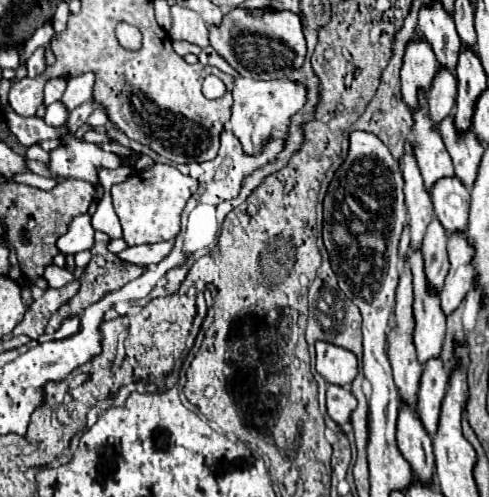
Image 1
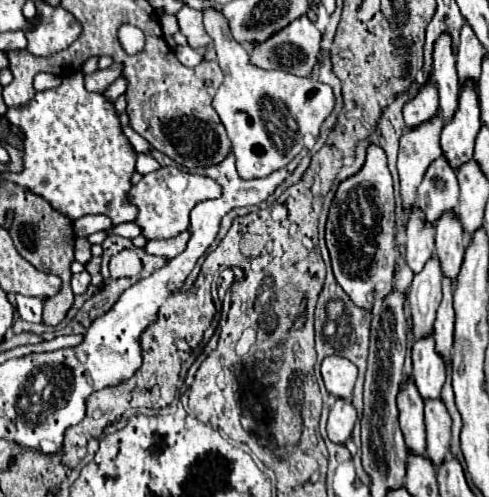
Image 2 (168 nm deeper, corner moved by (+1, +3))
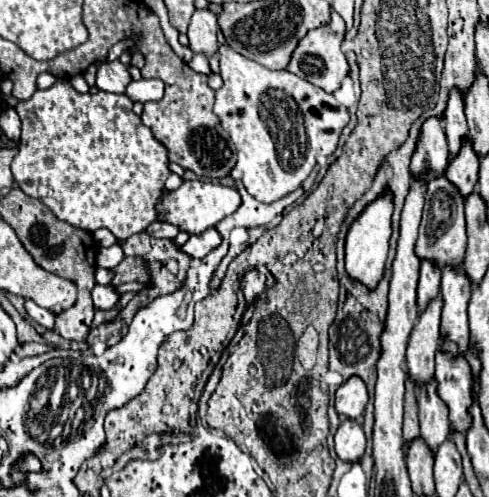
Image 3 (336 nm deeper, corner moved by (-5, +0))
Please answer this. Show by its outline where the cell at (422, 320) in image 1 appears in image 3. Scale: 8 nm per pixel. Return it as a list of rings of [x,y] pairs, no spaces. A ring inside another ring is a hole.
[[[432,379],[418,393],[418,417],[420,417],[420,435],[434,451],[442,441],[450,437],[448,425],[448,405],[436,397],[436,381]]]

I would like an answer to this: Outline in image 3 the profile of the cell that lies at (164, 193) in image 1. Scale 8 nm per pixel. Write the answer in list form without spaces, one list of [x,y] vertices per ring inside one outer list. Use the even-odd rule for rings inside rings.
[[[196,179],[196,181],[182,181],[182,185],[174,191],[164,191],[156,203],[156,211],[158,211],[158,221],[172,223],[184,233],[198,235],[214,227],[218,221],[222,221],[230,213],[234,213],[238,205],[240,205],[240,195],[234,187],[214,185],[214,183]]]

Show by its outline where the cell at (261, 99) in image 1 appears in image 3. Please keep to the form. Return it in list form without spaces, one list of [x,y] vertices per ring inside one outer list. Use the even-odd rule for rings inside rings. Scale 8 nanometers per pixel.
[[[220,45],[218,53],[224,85],[216,91],[214,113],[236,145],[236,167],[242,171],[246,191],[258,201],[272,203],[300,187],[320,155],[334,153],[340,131],[348,125],[348,109],[332,93],[294,73],[268,69],[236,53],[230,45]]]

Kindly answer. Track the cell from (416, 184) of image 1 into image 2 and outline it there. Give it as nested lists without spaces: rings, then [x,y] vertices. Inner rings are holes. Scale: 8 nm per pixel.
[[[414,208],[414,214],[410,214],[410,222],[406,224],[406,262],[414,274],[418,274],[434,256],[434,250],[434,230],[422,226],[422,214]]]

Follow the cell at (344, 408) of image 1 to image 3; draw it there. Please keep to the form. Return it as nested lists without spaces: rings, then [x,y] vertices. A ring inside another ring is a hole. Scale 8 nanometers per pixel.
[[[342,419],[334,435],[334,443],[336,443],[336,453],[340,459],[350,463],[358,461],[366,447],[366,437],[360,423],[352,419]]]

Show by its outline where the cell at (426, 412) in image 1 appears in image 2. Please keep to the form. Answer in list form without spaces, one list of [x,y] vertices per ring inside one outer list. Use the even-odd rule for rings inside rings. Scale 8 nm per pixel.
[[[442,400],[424,402],[424,420],[428,434],[426,456],[434,466],[440,466],[450,456],[450,426],[452,426],[452,420]]]

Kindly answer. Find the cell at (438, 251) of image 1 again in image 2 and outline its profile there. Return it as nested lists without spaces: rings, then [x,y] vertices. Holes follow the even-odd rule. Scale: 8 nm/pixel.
[[[430,258],[422,274],[416,274],[408,292],[410,316],[412,316],[412,338],[428,338],[434,326],[436,308],[442,300],[442,270],[438,258]]]

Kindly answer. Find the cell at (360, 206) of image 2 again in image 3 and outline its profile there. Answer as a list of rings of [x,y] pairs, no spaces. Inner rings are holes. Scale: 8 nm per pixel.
[[[384,189],[384,193],[368,203],[364,211],[356,217],[356,221],[350,225],[346,233],[346,273],[350,279],[362,283],[368,291],[376,289],[380,279],[384,277],[384,267],[386,267],[386,257],[388,257],[388,247],[390,247],[390,237],[392,237],[392,191]]]

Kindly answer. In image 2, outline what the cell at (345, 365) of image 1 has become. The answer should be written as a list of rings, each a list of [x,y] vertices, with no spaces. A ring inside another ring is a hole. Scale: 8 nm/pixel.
[[[330,356],[322,362],[322,378],[326,390],[336,398],[344,398],[344,400],[352,398],[356,376],[358,376],[356,366],[346,358]]]

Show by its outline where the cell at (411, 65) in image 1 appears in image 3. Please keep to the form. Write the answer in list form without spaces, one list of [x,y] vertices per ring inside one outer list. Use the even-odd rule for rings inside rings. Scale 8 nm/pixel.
[[[428,117],[418,133],[410,171],[414,177],[420,177],[420,171],[424,167],[430,167],[426,179],[438,177],[444,173],[448,157],[450,153],[448,153],[448,141],[444,137],[444,121],[440,117]]]

